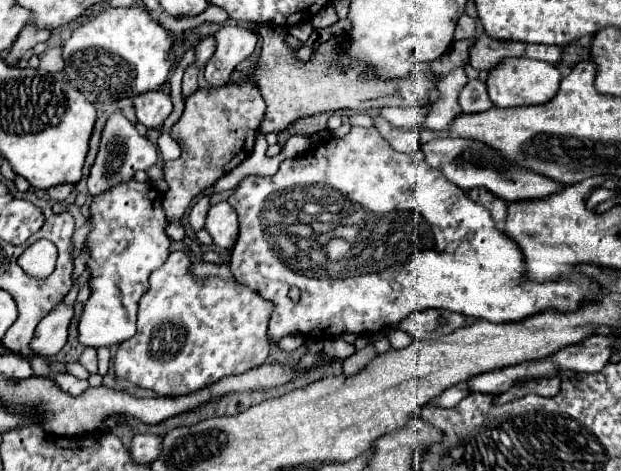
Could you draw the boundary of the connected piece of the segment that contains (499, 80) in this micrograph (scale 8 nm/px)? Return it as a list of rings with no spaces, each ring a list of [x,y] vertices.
[[[507,57],[489,71],[487,93],[495,107],[519,107],[519,105],[539,105],[547,103],[559,89],[561,75],[555,65],[533,61],[529,57]]]

